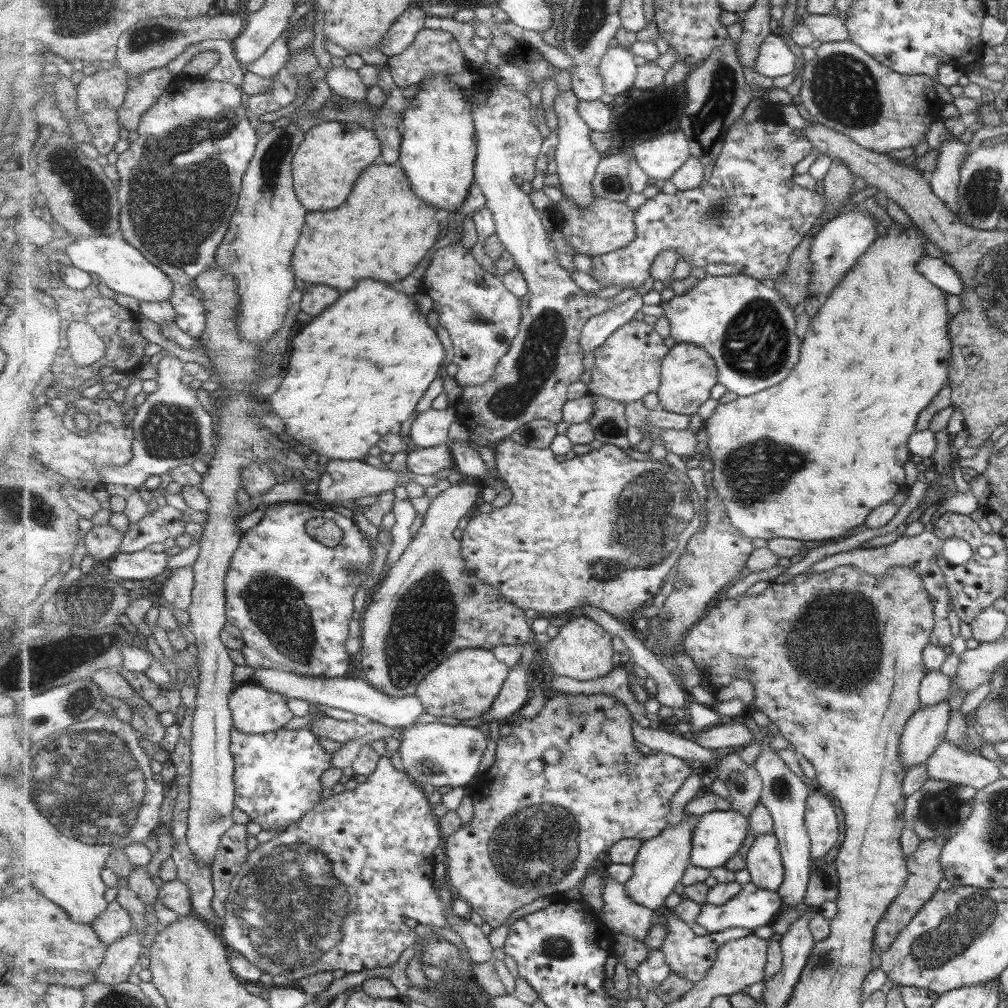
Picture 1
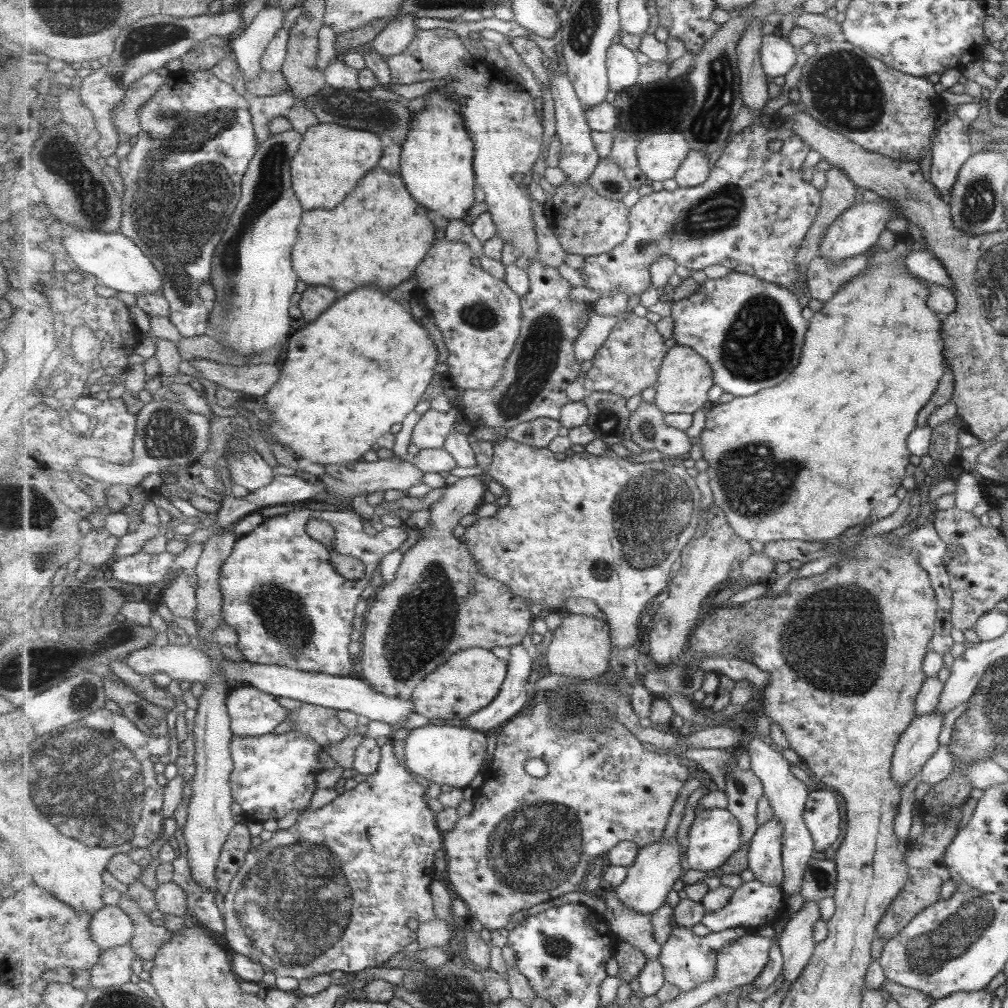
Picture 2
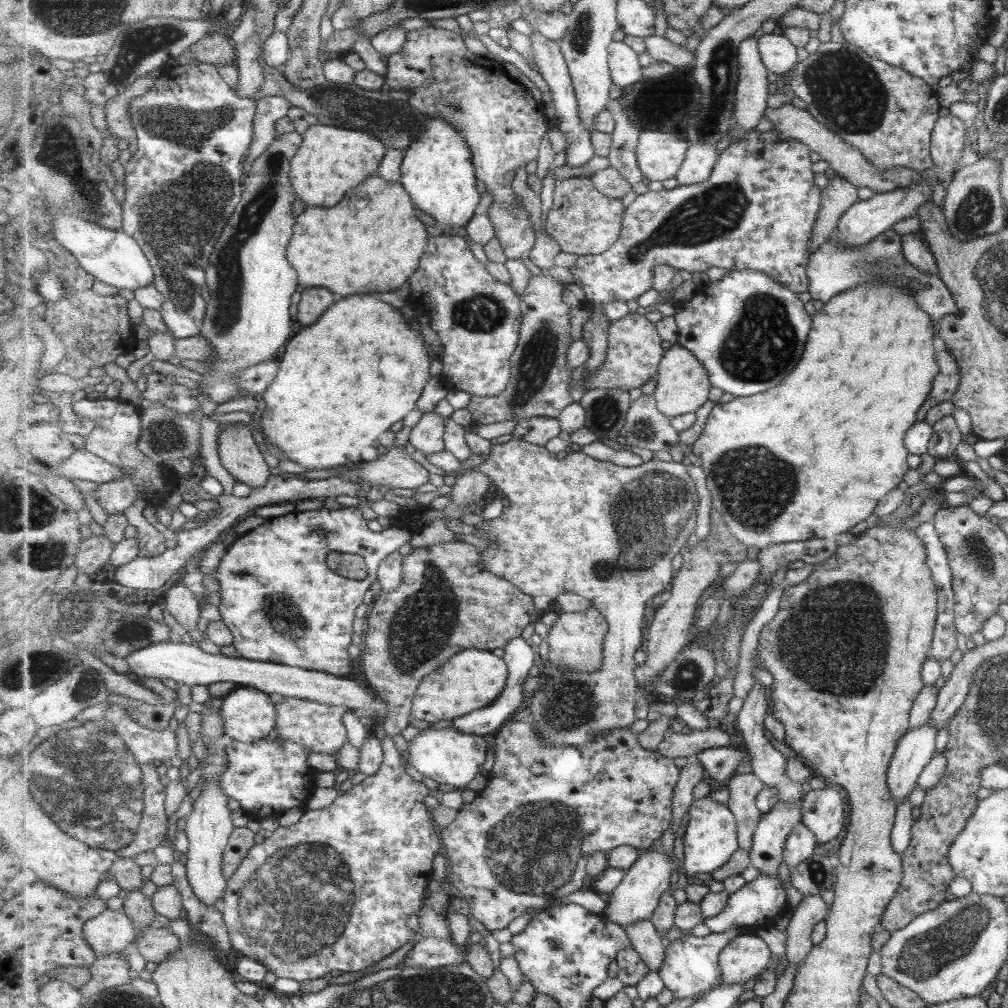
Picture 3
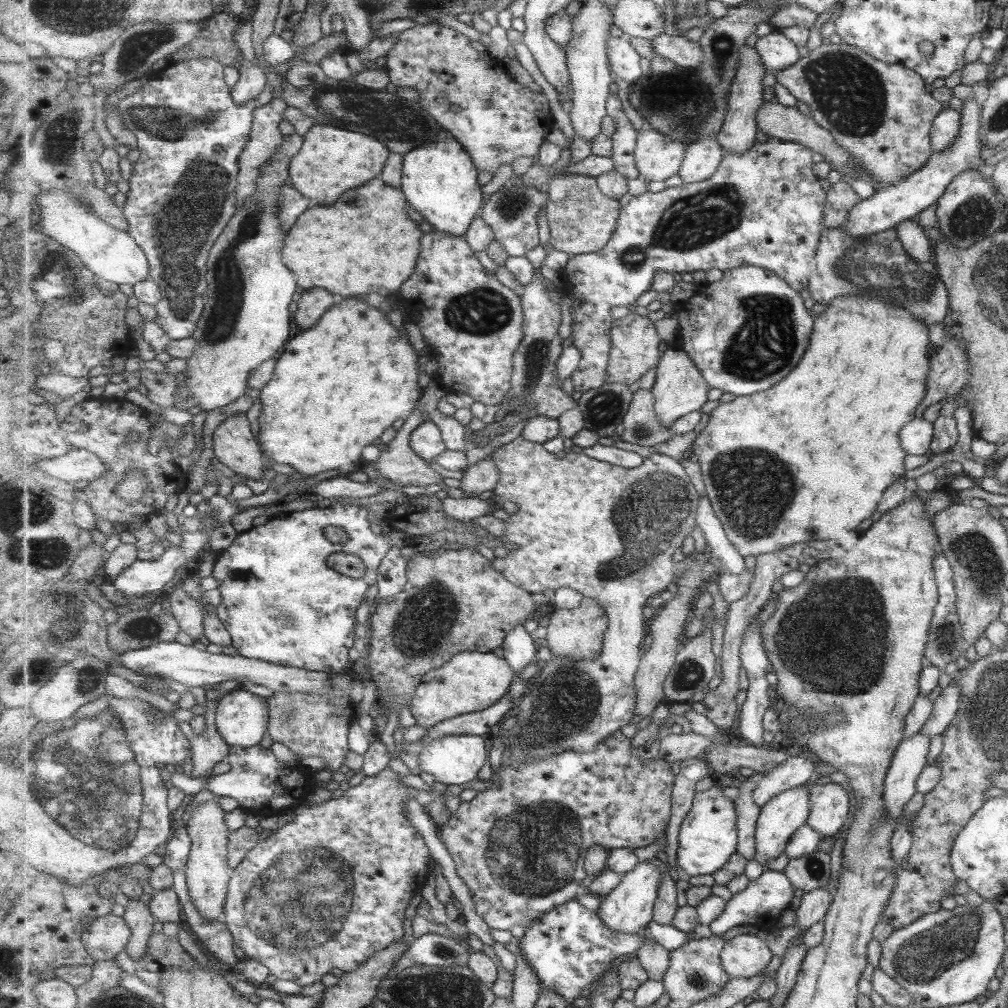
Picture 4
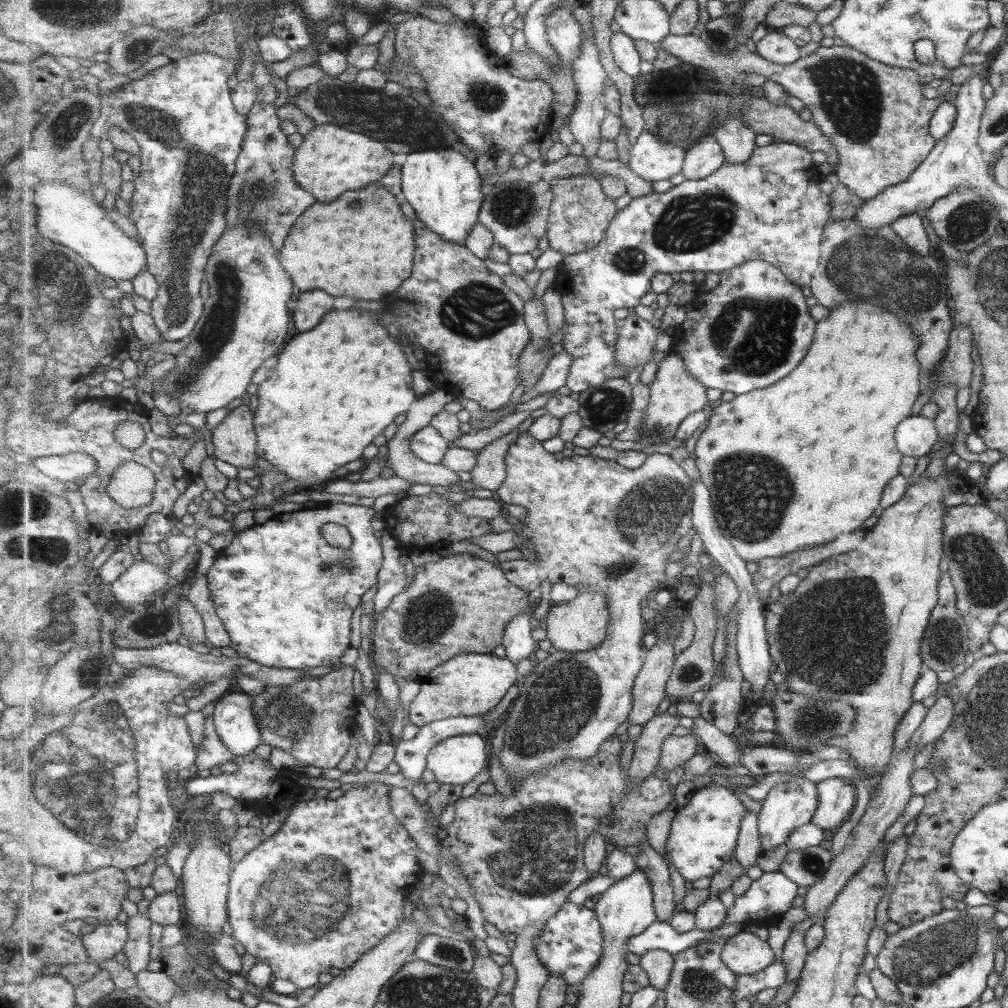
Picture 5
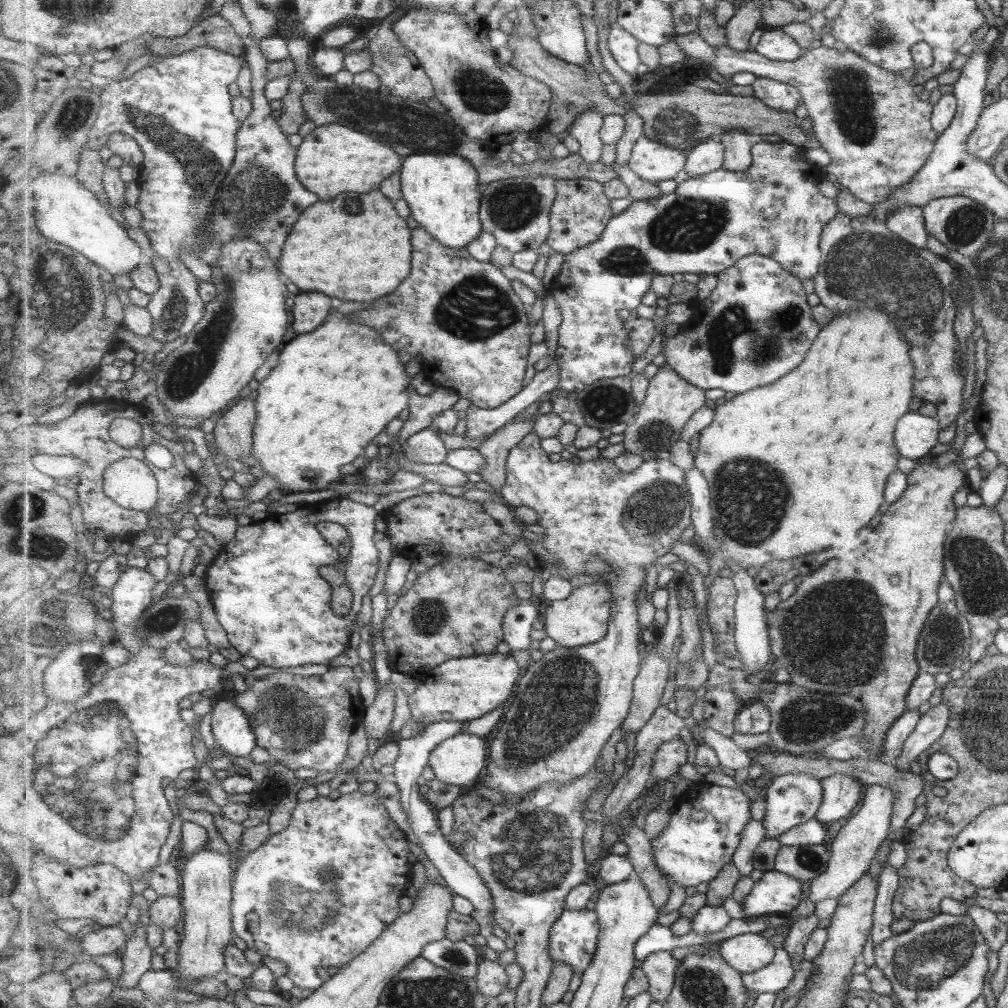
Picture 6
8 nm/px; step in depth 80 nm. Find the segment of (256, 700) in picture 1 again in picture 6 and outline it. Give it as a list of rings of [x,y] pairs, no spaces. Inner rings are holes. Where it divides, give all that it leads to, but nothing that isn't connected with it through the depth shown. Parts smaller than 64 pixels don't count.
[[[234,697],[213,703],[211,727],[216,744],[230,756],[247,759],[257,746],[249,715]]]

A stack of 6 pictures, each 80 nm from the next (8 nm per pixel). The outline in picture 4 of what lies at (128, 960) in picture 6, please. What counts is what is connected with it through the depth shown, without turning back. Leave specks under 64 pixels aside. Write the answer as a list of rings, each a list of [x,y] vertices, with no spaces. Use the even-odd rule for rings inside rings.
[[[130,899],[123,916],[132,930],[126,952],[130,959],[136,962],[139,958],[147,955],[148,942],[153,934],[153,924],[158,920],[148,904],[143,904],[139,899]]]

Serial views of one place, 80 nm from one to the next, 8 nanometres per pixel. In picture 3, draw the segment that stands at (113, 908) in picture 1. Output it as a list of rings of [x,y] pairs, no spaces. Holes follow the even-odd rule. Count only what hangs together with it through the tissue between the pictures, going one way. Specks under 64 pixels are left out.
[[[107,909],[84,926],[85,942],[95,949],[99,957],[128,952],[134,946],[137,934],[133,919],[118,910]]]

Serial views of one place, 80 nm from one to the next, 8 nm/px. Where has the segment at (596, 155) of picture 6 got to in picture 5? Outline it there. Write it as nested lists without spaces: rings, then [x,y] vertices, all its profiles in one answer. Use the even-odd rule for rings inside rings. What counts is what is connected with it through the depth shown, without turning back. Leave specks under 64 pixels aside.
[[[591,12],[589,14],[591,15],[591,26],[594,34],[589,31],[584,32],[581,56],[571,63],[574,68],[573,76],[578,88],[578,103],[570,116],[568,126],[575,138],[575,142],[580,142],[585,146],[584,156],[590,159],[597,154],[598,146],[601,144],[603,137],[602,124],[610,112],[606,107],[604,96],[606,91],[605,82],[607,82],[607,78],[609,79],[609,75],[604,64],[601,64],[600,46],[596,43],[597,30],[595,30],[593,22],[593,14]]]

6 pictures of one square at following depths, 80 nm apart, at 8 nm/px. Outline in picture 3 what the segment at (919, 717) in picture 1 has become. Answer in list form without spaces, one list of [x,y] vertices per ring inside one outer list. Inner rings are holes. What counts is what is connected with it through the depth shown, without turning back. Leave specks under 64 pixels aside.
[[[925,721],[920,727],[908,729],[908,732],[904,736],[901,736],[901,739],[896,746],[896,751],[893,752],[887,775],[888,791],[891,793],[893,800],[895,800],[896,806],[899,806],[899,804],[909,796],[909,793],[911,793],[916,786],[919,774],[923,771],[927,762],[932,758],[932,755],[934,754],[936,732],[936,728]]]

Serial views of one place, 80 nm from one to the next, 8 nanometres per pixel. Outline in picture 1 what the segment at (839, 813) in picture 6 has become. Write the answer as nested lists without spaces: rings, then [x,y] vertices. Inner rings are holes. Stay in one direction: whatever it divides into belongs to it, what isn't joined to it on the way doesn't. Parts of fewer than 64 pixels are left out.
[[[813,794],[806,805],[807,831],[811,837],[812,862],[826,861],[825,854],[837,842],[837,818],[825,796]]]

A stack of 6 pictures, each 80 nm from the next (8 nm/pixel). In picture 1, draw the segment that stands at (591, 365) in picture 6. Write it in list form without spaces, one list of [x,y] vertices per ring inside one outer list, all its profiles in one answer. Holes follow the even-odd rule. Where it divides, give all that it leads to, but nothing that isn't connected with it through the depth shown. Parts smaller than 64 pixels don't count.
[[[758,118],[752,122],[745,122],[742,119],[739,119],[735,124],[733,124],[727,133],[722,153],[715,161],[711,177],[706,183],[703,183],[699,189],[694,189],[693,191],[677,190],[677,192],[673,194],[659,192],[639,207],[635,211],[636,223],[638,226],[638,235],[636,240],[634,240],[629,246],[621,248],[616,252],[609,253],[604,256],[593,257],[590,274],[592,278],[604,287],[615,285],[619,286],[621,290],[636,289],[642,284],[645,284],[645,280],[647,280],[647,278],[652,277],[652,269],[655,260],[657,260],[657,257],[661,255],[661,252],[665,252],[665,250],[669,249],[677,249],[677,254],[683,257],[690,267],[704,268],[707,264],[727,264],[732,266],[736,274],[742,273],[747,276],[752,276],[752,278],[758,279],[759,281],[768,283],[773,283],[774,280],[779,278],[779,275],[785,274],[785,272],[787,272],[787,268],[789,268],[791,256],[796,252],[796,248],[804,242],[806,237],[809,235],[809,232],[811,232],[811,228],[815,226],[815,222],[821,218],[821,213],[825,210],[826,200],[824,195],[818,194],[814,190],[811,191],[807,188],[802,188],[801,186],[793,183],[795,166],[797,166],[803,158],[807,158],[809,154],[812,154],[812,150],[814,150],[814,146],[808,139],[804,129],[791,128],[791,126],[787,126],[787,124],[777,122],[777,130],[757,130],[757,124],[759,124]]]

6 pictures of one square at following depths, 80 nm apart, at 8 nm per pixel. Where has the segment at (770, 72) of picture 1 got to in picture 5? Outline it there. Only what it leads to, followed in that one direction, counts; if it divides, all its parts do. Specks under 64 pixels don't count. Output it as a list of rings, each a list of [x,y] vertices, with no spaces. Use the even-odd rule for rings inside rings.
[[[781,30],[766,34],[756,45],[760,56],[781,66],[797,63],[801,59],[800,45]]]

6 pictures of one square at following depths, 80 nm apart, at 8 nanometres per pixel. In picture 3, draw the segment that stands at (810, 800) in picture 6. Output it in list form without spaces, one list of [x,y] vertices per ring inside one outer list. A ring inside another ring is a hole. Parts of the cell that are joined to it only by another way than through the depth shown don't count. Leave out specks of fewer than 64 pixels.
[[[803,801],[801,803],[781,803],[767,815],[762,815],[761,823],[755,831],[754,843],[750,850],[750,859],[752,866],[754,866],[761,876],[773,877],[779,874],[779,866],[783,864],[783,852],[785,852],[785,844],[787,842],[791,830],[795,830],[797,824],[803,822]]]

